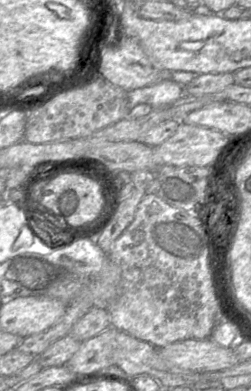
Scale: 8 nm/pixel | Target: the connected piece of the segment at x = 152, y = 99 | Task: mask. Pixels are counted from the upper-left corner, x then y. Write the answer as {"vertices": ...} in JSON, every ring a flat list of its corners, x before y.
{"vertices":[[162,78,158,82,127,92,129,111,140,103,153,108,165,108,172,105,183,95,183,86,170,78]]}

